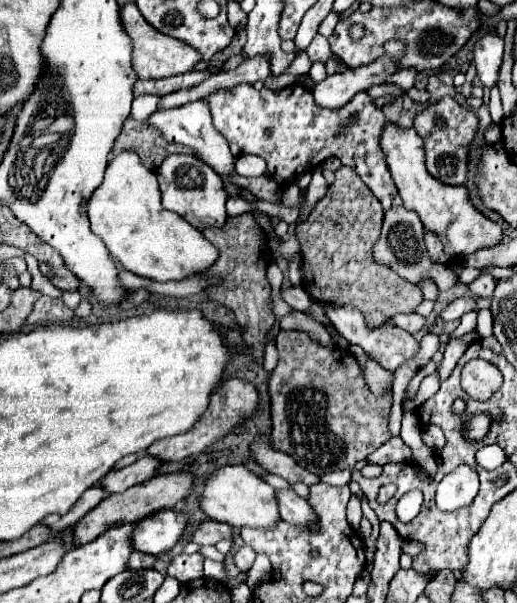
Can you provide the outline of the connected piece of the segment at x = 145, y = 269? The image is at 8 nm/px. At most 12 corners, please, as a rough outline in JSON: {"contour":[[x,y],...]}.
{"contour":[[117,153],[87,201],[131,273],[181,281],[217,249],[163,211],[157,177]]}

